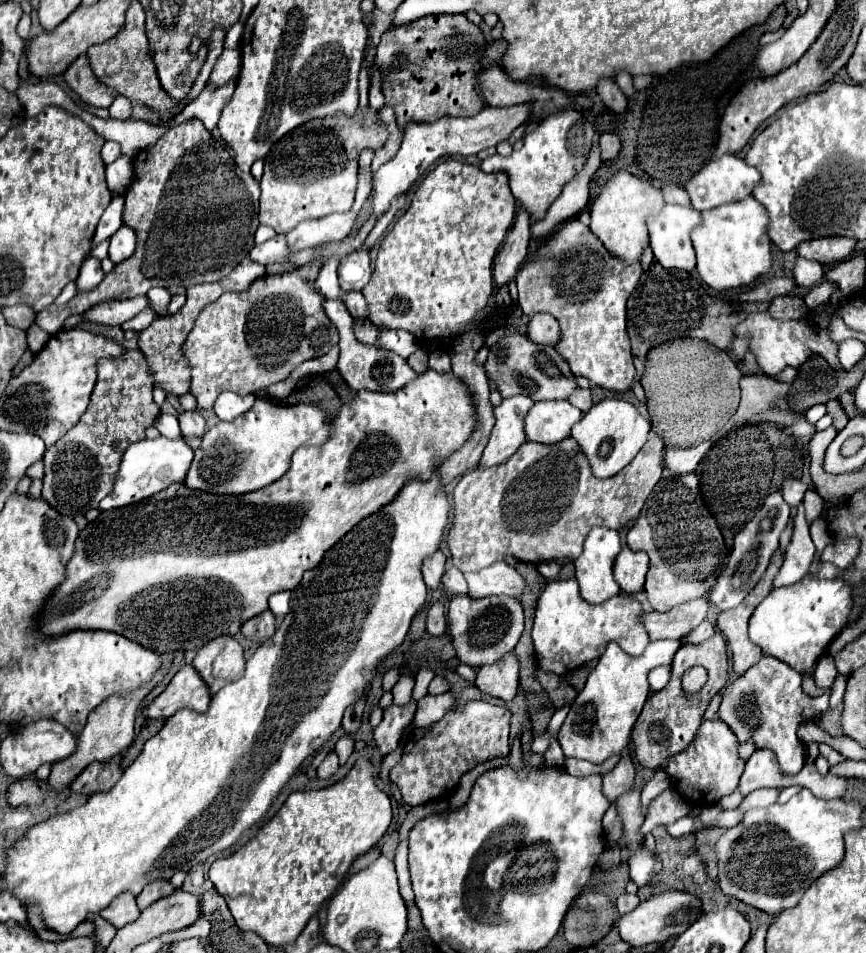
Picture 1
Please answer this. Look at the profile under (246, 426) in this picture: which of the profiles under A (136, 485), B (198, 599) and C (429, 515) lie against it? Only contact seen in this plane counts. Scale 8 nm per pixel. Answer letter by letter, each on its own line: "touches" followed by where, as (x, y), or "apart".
A: touches (189, 467)
B: touches (269, 483)
C: apart

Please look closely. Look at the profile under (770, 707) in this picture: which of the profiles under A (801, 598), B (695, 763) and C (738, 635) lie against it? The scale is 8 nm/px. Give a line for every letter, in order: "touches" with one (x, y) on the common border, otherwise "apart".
A: touches (784, 662)
B: touches (730, 729)
C: touches (749, 667)

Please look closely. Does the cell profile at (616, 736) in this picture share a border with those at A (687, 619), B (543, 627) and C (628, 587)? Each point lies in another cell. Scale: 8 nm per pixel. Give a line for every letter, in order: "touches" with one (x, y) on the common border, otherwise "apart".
A: touches (666, 639)
B: touches (624, 650)
C: apart

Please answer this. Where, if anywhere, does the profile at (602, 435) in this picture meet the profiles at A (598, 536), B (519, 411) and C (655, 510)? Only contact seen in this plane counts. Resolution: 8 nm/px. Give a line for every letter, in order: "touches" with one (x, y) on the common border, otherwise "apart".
A: apart
B: apart
C: apart

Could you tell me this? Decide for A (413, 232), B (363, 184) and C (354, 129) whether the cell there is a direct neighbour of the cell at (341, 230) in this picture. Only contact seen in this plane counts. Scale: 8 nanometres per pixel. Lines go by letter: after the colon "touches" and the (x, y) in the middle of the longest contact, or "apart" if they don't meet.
A: apart
B: touches (358, 200)
C: touches (321, 217)

